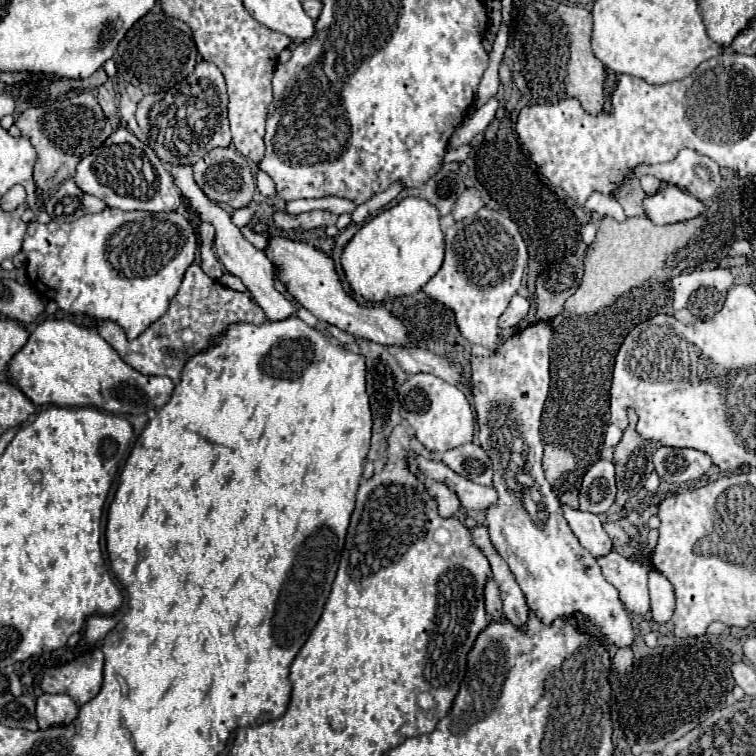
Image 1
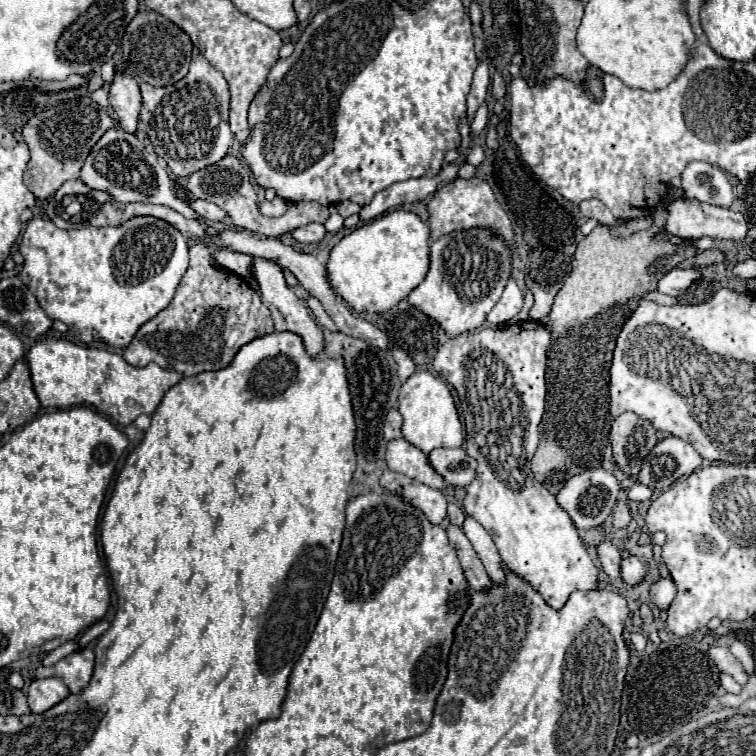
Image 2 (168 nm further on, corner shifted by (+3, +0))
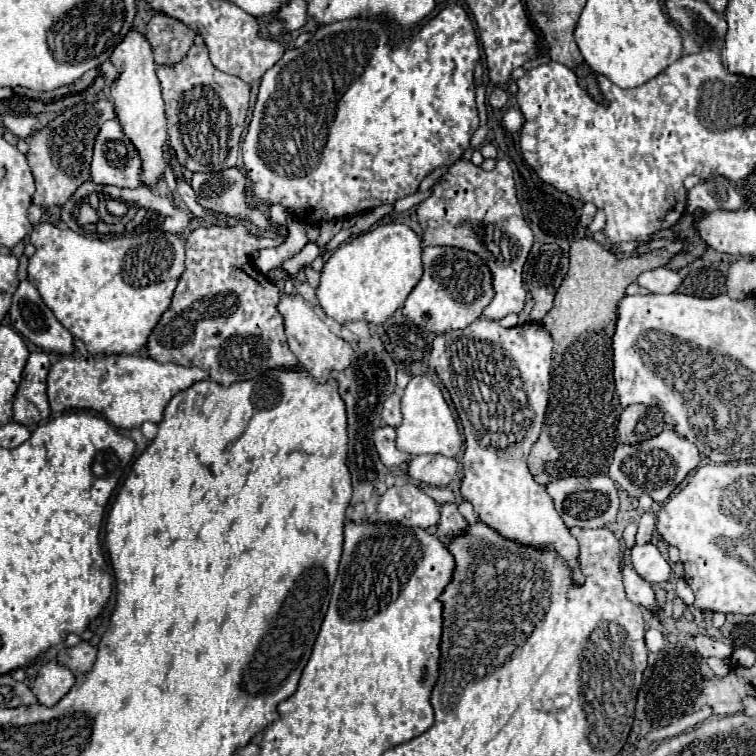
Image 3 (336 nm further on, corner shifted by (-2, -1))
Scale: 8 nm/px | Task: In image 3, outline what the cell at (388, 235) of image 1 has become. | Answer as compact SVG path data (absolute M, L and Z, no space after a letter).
M405 223L379 225L373 231L361 233L355 239L339 245L327 259L317 299L325 315L337 323L369 321L375 325L385 323L413 291L423 273L421 237Z

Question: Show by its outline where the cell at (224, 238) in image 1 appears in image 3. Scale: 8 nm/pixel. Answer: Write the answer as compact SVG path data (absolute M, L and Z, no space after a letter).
M283 293L281 299L279 299L279 303L277 303L277 311L283 317L283 325L285 325L289 349L295 353L295 357L299 359L299 363L315 379L321 379L321 375L325 371L341 371L341 369L349 367L349 363L353 361L353 349L349 347L347 341L343 341L339 335L335 335L321 321L321 317L313 311L313 307L307 305L307 301L301 295L297 295L297 293Z

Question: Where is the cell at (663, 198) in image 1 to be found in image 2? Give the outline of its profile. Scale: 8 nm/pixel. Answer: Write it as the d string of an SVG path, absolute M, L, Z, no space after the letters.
M678 198L674 202L668 204L668 222L666 222L666 230L680 236L680 238L702 238L702 236L710 236L710 238L718 238L718 240L734 240L734 242L742 242L748 236L748 222L740 212L732 212L730 208L720 208L720 206L712 206L712 204L704 204L698 200L684 200Z

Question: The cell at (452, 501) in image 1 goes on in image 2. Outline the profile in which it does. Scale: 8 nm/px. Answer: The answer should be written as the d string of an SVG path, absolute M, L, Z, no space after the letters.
M412 482L408 486L402 486L400 496L404 502L412 504L416 510L420 510L432 524L440 524L446 518L446 496L420 482Z

